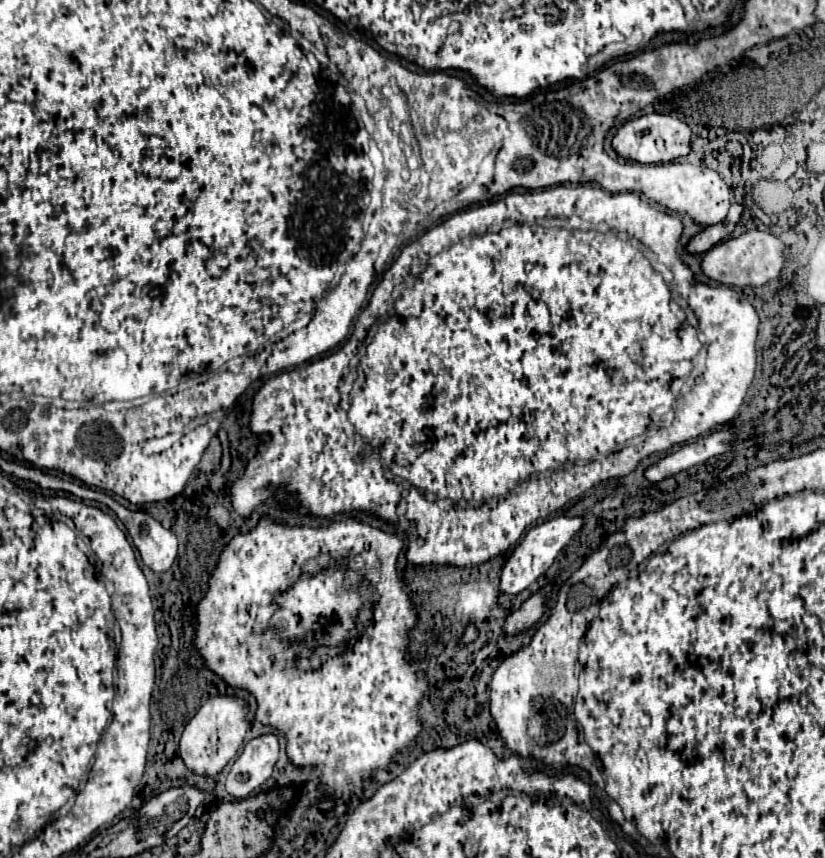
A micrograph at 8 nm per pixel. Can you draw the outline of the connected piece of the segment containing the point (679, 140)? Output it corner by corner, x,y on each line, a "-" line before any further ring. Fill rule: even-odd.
654,112
624,122
618,128
612,144
620,156
642,164
652,164
652,162
670,162
674,158
690,154
692,152
690,136
692,136
690,126
684,120
680,120
675,112
667,114

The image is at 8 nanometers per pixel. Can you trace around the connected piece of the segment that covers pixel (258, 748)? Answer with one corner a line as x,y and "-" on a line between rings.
268,732
244,746
244,752
232,764
228,774
228,792
234,798
246,798
260,788
274,772
280,754
280,740

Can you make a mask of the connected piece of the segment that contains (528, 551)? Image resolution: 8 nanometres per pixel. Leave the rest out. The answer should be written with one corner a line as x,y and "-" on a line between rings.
556,516
544,524
538,524
534,528
530,528
530,532
526,534
526,538
514,548
512,556
506,560
504,568
502,568
499,589
504,594
520,594
522,590
526,590
532,582
538,580
538,576
542,576
554,562
554,558
562,552
562,548
574,538
574,534
586,524
586,520
582,516

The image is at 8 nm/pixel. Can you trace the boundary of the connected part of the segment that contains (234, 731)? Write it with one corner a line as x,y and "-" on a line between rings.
220,694
208,698
194,714
194,718
186,724
184,734
180,738
180,756
186,762
186,766
192,768
196,774
218,774
238,754
238,748
242,746
248,730
248,714
250,706
238,696

